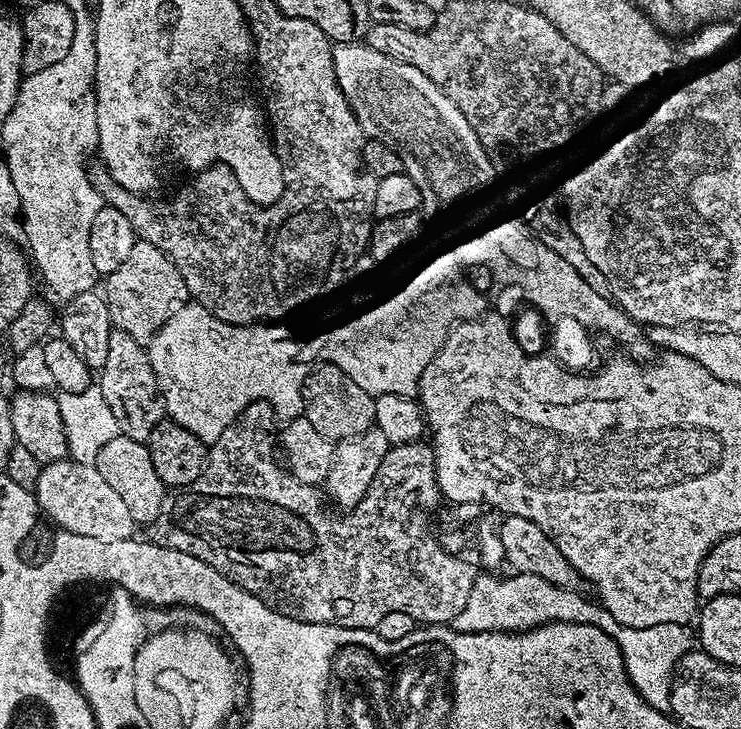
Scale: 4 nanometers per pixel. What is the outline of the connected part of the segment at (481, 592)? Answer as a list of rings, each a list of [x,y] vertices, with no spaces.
[[[518,572],[509,577],[509,580],[499,580],[496,576],[477,575],[474,590],[470,590],[470,598],[466,601],[466,606],[462,606],[462,614],[458,614],[454,622],[456,631],[523,632],[549,622],[593,624],[616,639],[624,655],[628,677],[632,679],[632,684],[642,694],[645,702],[661,710],[671,705],[676,665],[694,648],[694,632],[693,629],[691,632],[691,627],[671,623],[631,628],[619,624],[599,603],[591,604],[590,601],[583,600],[579,591],[560,588],[546,582],[546,578],[538,578],[538,574]]]

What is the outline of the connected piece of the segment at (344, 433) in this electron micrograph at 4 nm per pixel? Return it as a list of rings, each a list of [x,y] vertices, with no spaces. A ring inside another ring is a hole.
[[[321,363],[304,377],[302,390],[304,407],[302,414],[326,439],[339,442],[370,430],[376,423],[376,401],[370,393],[362,390],[354,378],[350,378],[336,364]]]

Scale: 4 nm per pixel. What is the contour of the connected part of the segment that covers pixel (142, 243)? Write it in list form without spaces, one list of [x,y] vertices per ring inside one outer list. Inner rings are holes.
[[[137,239],[126,262],[107,276],[105,284],[102,295],[108,301],[113,329],[141,342],[151,341],[156,331],[190,300],[186,282],[172,259],[158,246],[141,239]]]

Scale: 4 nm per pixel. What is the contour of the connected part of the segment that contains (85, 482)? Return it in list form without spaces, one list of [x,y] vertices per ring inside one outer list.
[[[72,459],[52,460],[43,465],[34,489],[39,511],[43,515],[45,512],[65,532],[86,534],[86,538],[102,538],[106,542],[133,539],[135,532],[132,531],[137,531],[138,525],[134,518],[130,518],[126,502],[122,502],[110,482],[102,478],[95,463],[79,464]]]

